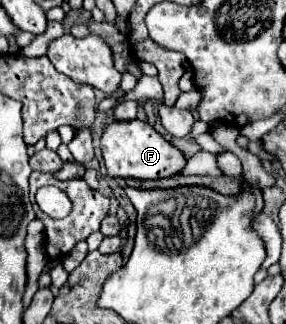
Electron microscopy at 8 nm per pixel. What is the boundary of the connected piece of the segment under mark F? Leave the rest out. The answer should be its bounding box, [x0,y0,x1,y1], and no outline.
[101,121,187,179]

